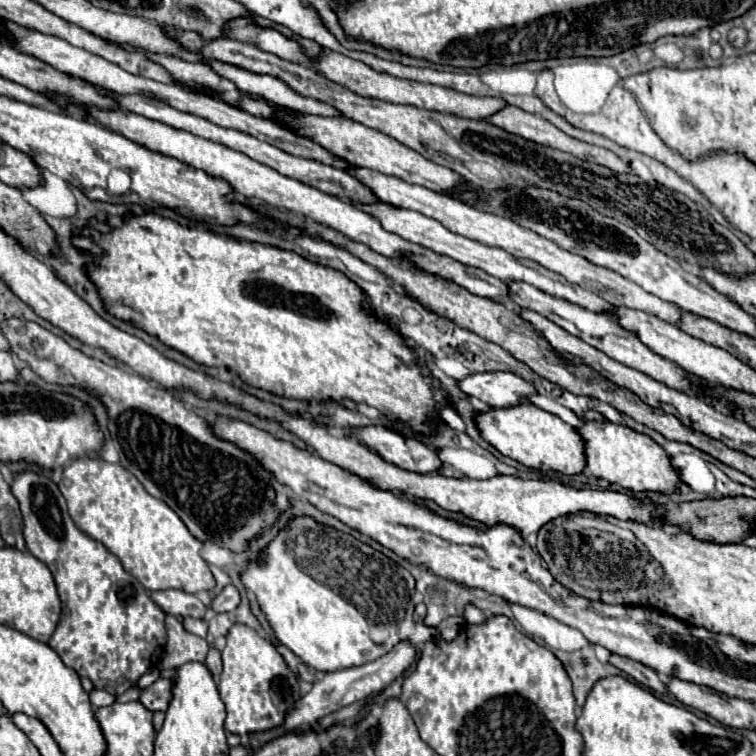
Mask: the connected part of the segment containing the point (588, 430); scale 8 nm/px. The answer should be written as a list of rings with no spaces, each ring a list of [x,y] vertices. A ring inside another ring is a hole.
[[[585,421],[579,433],[587,445],[587,469],[609,483],[615,483],[633,493],[641,491],[657,491],[663,495],[677,493],[681,485],[681,477],[671,465],[669,455],[663,447],[659,447],[651,437],[641,435],[629,427],[621,427],[615,423],[603,421]]]

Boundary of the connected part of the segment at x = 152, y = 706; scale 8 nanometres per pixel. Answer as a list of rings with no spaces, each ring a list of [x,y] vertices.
[[[157,679],[153,685],[145,687],[139,695],[139,703],[143,703],[145,709],[151,713],[165,711],[171,701],[171,679]]]

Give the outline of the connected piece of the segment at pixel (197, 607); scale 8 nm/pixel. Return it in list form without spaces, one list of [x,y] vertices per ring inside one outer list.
[[[165,589],[165,591],[153,591],[151,599],[155,605],[159,605],[169,615],[181,615],[181,617],[199,617],[203,619],[207,613],[207,607],[191,593],[183,593],[177,589]]]

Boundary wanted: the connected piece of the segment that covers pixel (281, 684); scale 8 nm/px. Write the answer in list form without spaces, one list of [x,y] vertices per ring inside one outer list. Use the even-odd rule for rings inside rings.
[[[233,625],[227,633],[225,649],[221,651],[223,669],[219,677],[219,693],[227,707],[225,729],[229,733],[247,735],[267,731],[283,723],[285,711],[301,697],[297,675],[289,671],[279,651],[259,637],[247,625]]]

